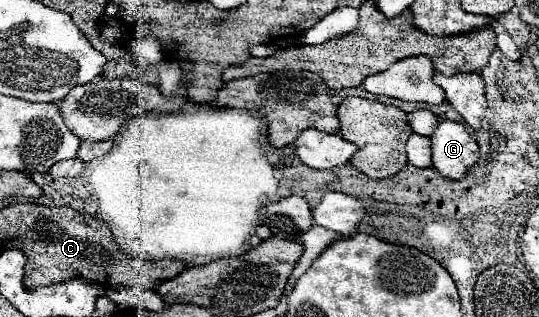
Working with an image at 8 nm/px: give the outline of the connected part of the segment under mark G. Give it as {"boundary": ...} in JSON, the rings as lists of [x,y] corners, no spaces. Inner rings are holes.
{"boundary":[[[441,120],[431,134],[431,158],[441,176],[459,180],[479,160],[479,146],[463,124]]]}

